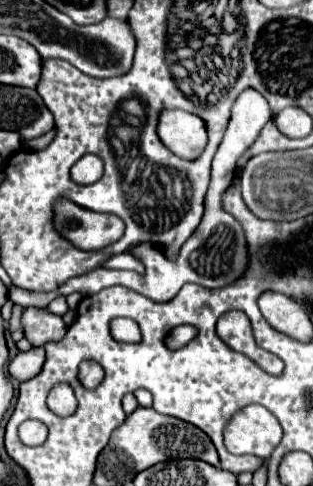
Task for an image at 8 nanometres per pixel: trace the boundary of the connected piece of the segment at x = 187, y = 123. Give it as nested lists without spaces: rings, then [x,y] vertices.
[[[163,111],[157,133],[167,149],[183,159],[195,159],[207,145],[205,123],[187,111]]]

